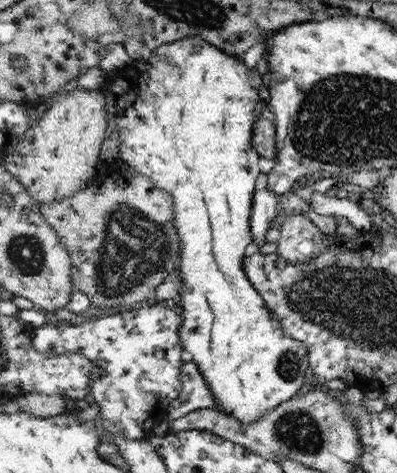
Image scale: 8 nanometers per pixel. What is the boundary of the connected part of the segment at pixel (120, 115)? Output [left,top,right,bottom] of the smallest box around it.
[108,37,308,424]

